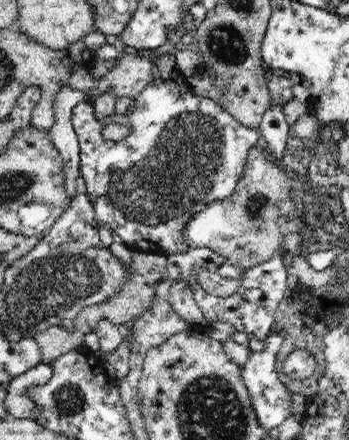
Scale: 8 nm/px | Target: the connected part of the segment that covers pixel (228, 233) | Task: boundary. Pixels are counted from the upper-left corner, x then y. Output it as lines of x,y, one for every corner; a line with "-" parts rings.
262,142
253,145
249,149
243,176
238,180
234,193
226,199
210,202
206,209
190,218
182,230
182,237
188,247
207,247
243,271
240,279
230,279
209,269
193,267
192,272
197,274
196,282
207,293
219,297
232,295
243,282
244,270
268,261
274,254
282,252
284,230
278,227
278,218
286,216
295,221
297,210
289,195
288,175
271,162
267,153

